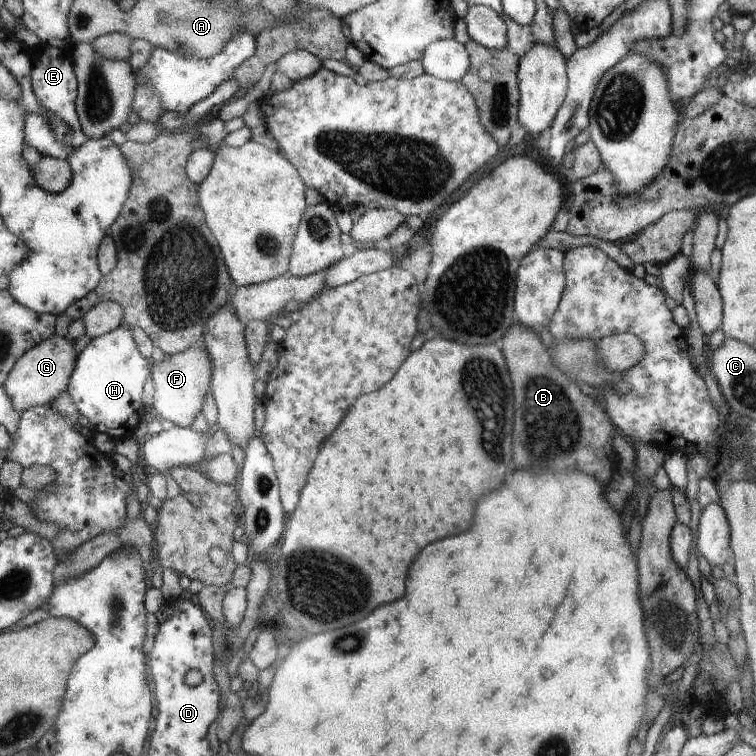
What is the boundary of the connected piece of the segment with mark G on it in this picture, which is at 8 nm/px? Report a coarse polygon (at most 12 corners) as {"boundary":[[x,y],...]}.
{"boundary":[[54,335],[17,361],[5,384],[23,412],[68,392],[75,340]]}

